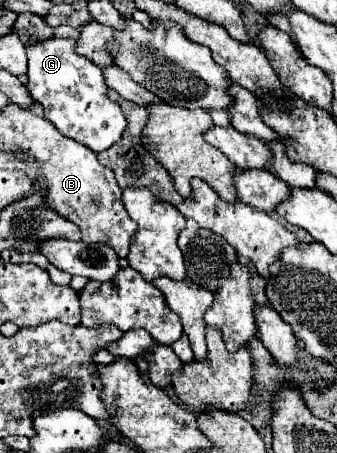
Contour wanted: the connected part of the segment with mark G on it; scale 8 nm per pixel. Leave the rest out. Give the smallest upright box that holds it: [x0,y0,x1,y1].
[27,38,127,152]

